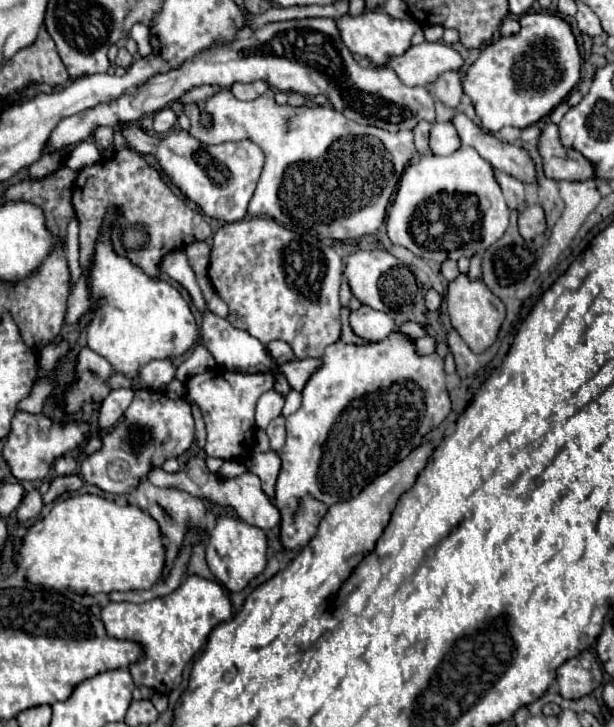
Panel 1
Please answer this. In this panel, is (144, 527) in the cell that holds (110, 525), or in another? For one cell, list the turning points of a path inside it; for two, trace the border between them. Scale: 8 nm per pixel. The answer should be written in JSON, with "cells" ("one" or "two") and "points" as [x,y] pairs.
{"cells":"one","points":[[114,534],[136,543]]}

